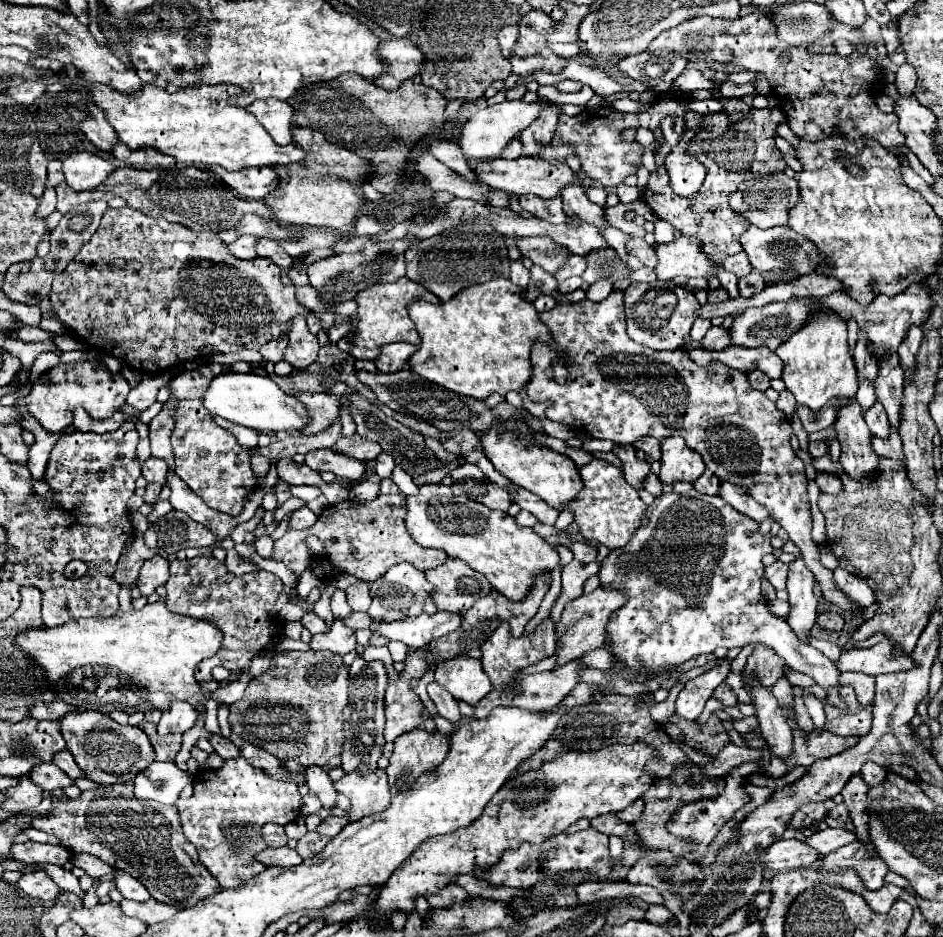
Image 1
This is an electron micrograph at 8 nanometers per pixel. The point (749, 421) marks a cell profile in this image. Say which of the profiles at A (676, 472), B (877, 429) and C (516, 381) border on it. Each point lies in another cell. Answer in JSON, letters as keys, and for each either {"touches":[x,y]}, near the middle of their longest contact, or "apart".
{"A":{"touches":[689,447]},"B":"apart","C":{"touches":[533,342]}}

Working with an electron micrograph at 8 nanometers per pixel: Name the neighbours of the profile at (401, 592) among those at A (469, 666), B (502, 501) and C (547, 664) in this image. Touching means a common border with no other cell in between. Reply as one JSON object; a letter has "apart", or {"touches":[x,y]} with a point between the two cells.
{"A":"apart","B":"apart","C":"apart"}

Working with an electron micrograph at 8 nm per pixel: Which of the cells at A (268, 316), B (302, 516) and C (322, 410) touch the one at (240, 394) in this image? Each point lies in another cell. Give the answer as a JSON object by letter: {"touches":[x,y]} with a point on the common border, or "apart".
{"A":"apart","B":"apart","C":{"touches":[304,408]}}

